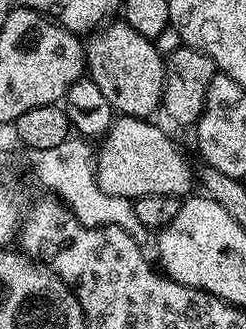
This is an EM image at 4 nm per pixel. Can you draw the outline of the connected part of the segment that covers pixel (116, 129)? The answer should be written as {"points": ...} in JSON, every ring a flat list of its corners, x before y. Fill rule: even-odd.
{"points":[[117,116,94,153,98,187,106,195,135,199,146,195,187,198,194,189,194,165,184,158,176,141,164,129,143,117]]}

